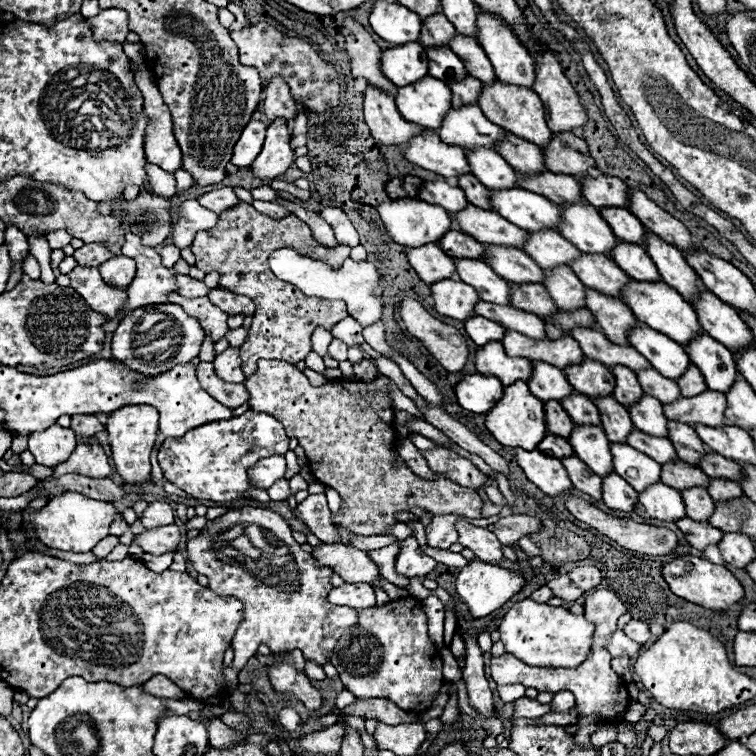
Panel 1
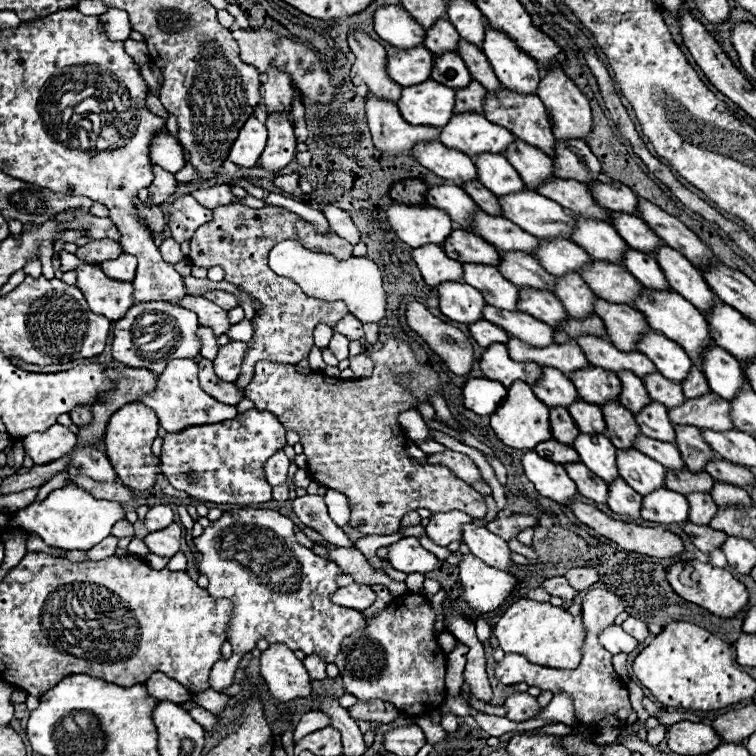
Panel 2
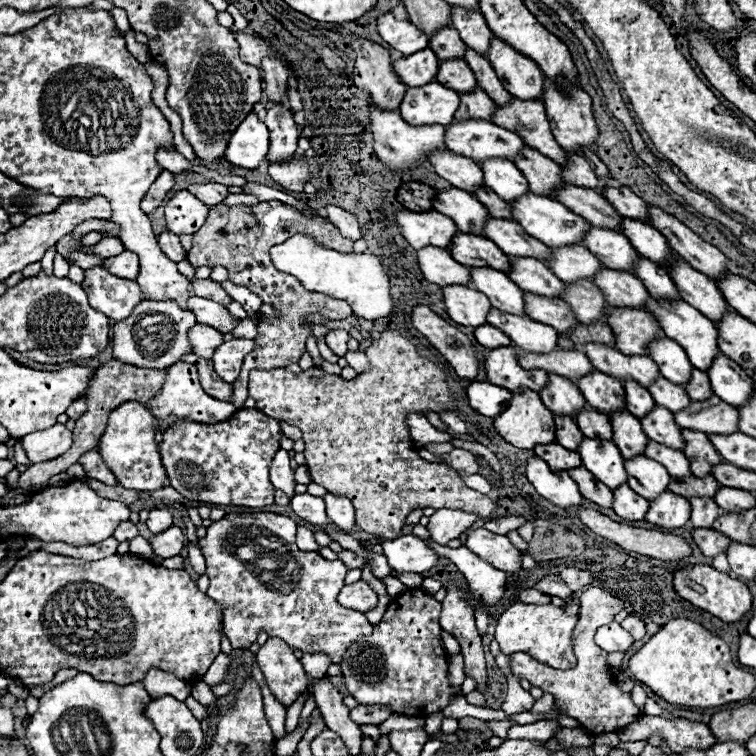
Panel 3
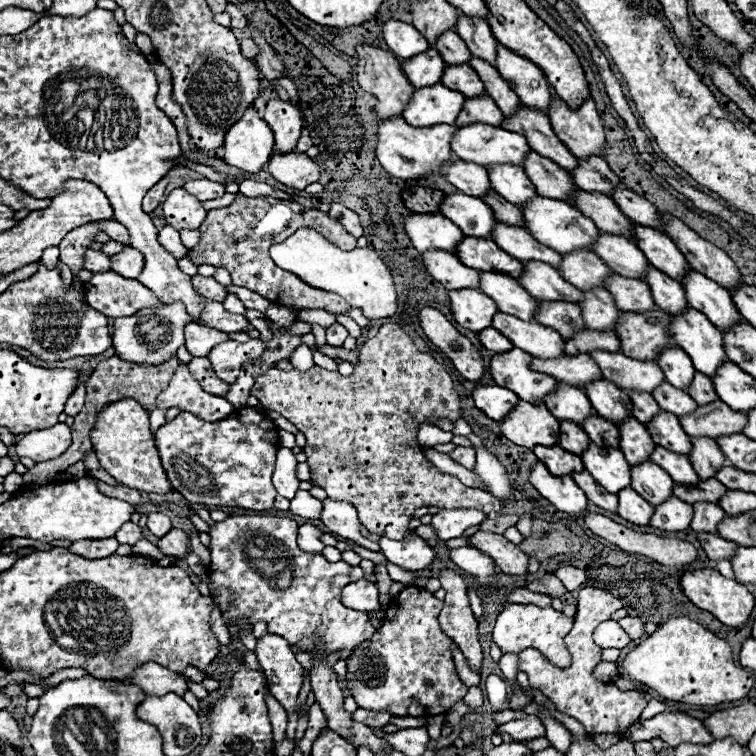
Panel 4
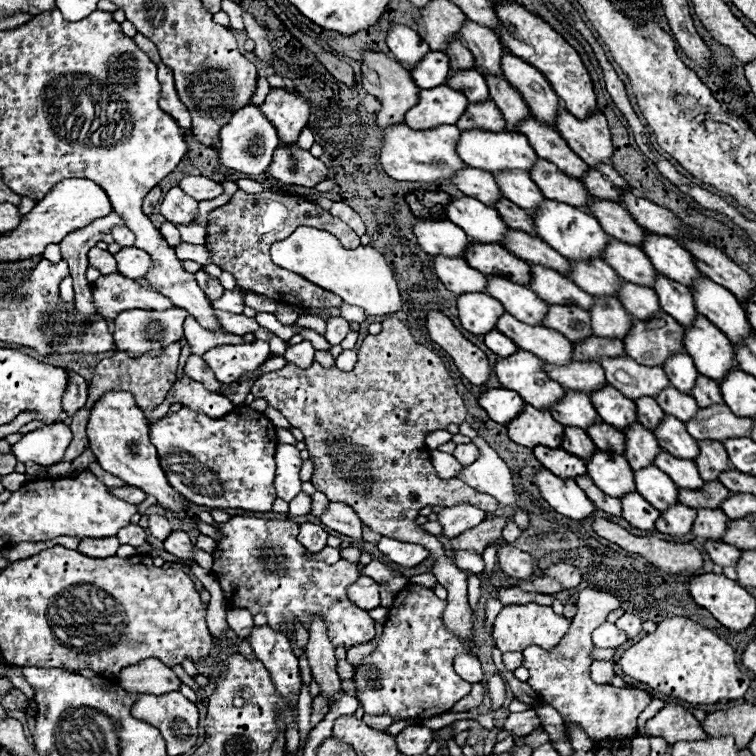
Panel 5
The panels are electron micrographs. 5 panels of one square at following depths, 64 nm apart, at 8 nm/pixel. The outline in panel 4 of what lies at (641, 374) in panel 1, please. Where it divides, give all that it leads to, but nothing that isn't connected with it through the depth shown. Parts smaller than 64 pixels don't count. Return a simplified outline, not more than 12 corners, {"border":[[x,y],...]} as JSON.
{"border":[[668,382],[652,396],[662,410],[684,416],[696,408],[684,390]]}

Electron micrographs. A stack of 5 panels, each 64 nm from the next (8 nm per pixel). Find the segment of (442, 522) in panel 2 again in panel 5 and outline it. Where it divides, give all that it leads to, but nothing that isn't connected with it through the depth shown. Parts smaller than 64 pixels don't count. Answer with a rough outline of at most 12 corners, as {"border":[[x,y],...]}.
{"border":[[458,504],[438,512],[442,536],[460,536],[486,518],[484,510]]}

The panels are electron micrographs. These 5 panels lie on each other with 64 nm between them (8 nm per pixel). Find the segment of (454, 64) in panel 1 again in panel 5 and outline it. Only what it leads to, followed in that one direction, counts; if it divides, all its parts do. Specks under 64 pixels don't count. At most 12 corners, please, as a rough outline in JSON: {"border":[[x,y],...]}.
{"border":[[456,70],[446,86],[460,90],[468,102],[490,98],[478,70]]}

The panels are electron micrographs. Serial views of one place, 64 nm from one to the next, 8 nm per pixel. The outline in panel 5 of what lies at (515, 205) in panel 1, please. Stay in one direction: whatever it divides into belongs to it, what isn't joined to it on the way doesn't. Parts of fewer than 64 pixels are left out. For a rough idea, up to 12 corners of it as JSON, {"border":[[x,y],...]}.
{"border":[[556,200],[530,212],[536,236],[566,258],[602,258],[608,234]]}

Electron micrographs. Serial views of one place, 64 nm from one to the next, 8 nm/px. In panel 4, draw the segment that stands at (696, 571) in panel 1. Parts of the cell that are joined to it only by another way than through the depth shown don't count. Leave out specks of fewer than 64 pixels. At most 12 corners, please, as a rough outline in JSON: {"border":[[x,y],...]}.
{"border":[[712,568],[684,572],[692,604],[726,626],[742,626],[754,596]]}

